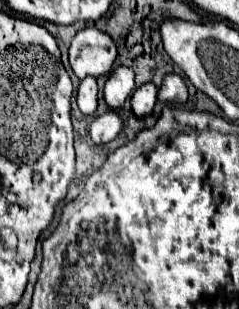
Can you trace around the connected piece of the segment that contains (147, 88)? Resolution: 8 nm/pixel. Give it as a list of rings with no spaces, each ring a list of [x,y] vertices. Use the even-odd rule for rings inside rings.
[[[146,83],[146,85],[138,87],[132,95],[132,101],[130,101],[132,103],[132,113],[138,119],[144,119],[146,115],[150,115],[154,105],[156,105],[156,95],[158,95],[158,91],[152,83]]]

